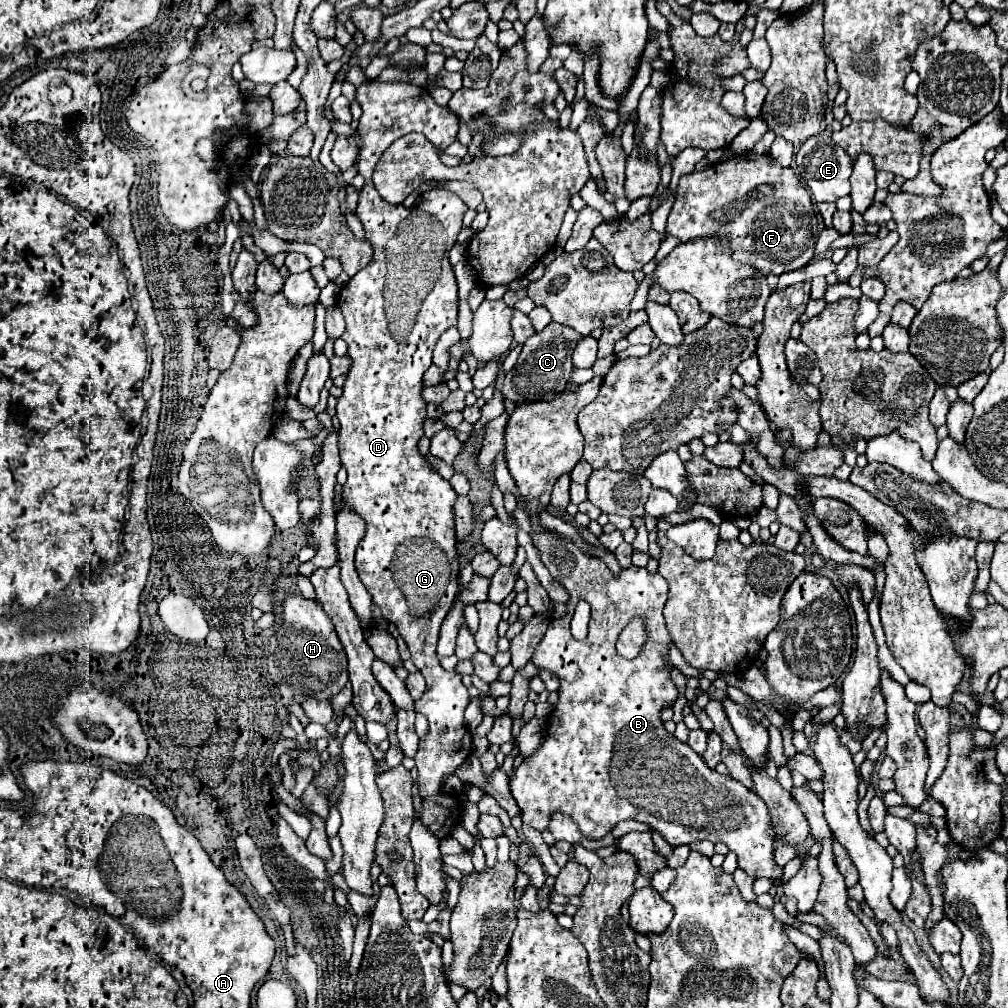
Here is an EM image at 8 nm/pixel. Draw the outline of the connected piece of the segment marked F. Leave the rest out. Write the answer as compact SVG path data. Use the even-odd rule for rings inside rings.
M769 154L755 156L755 158L735 158L729 162L713 164L703 172L687 174L679 180L677 200L673 210L667 218L667 232L677 236L681 242L689 242L691 238L705 238L705 236L719 236L731 240L733 260L749 262L765 276L775 274L781 276L783 272L799 270L813 260L815 244L819 236L817 218L813 212L813 204L809 192L803 188L799 178L791 168L779 166Z

